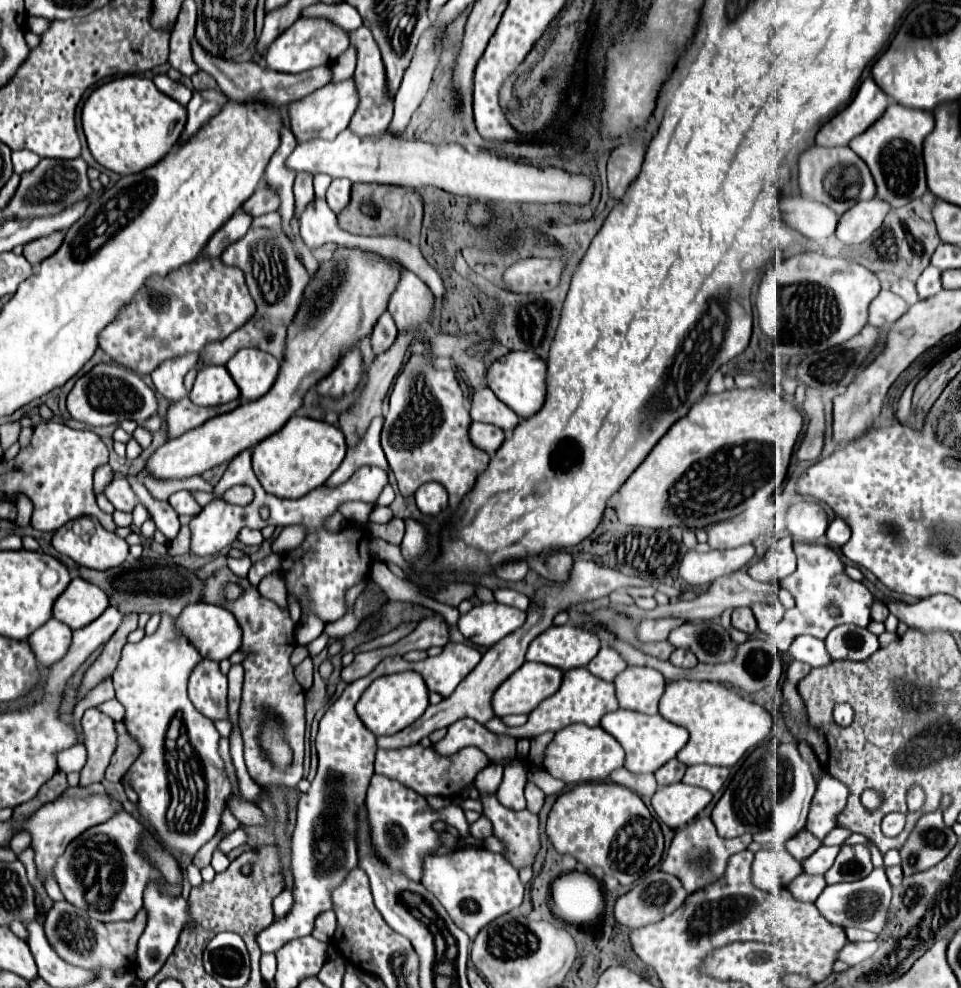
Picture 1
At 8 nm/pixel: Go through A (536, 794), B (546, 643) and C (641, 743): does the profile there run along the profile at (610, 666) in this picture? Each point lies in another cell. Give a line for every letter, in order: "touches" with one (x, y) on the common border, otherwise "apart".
A: apart
B: touches (594, 655)
C: apart

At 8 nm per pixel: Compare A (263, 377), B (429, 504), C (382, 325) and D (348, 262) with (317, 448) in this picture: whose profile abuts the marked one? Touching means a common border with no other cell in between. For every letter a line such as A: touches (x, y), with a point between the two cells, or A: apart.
A: apart
B: apart
C: apart
D: touches (273, 432)

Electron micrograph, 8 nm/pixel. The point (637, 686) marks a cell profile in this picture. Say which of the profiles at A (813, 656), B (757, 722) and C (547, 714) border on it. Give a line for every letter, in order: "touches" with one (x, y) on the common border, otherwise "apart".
A: apart
B: touches (660, 697)
C: touches (615, 694)

